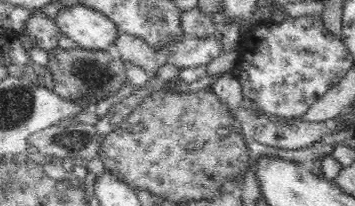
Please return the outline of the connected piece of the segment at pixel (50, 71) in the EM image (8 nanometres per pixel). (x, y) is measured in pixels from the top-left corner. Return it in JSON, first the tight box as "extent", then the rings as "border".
{"extent":[44,47,127,108],"border":[[[57,47],[48,52],[48,64],[44,81],[61,99],[78,101],[81,107],[94,108],[99,101],[109,99],[127,84],[125,62],[104,50],[83,48],[62,49]]]}

